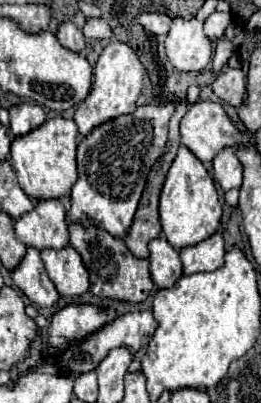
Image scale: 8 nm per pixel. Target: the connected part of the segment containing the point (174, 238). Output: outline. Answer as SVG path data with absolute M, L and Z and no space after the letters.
M180 145L178 155L166 175L166 183L160 195L160 223L162 223L162 233L168 239L168 243L174 249L184 249L198 245L200 241L208 239L214 235L222 219L222 205L214 187L214 179L198 161L190 149Z

